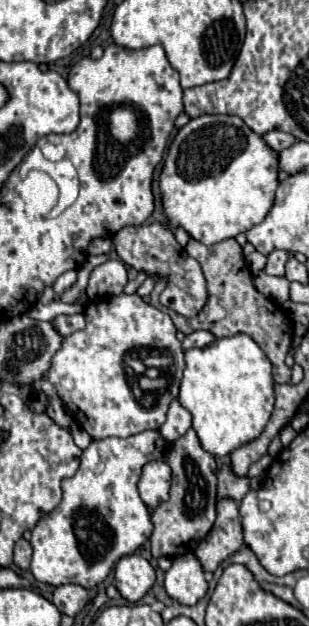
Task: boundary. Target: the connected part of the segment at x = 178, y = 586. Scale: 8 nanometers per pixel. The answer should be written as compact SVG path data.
M194 554L174 558L170 570L166 572L164 588L170 598L186 606L194 606L198 600L202 600L208 592L208 582L198 558Z

